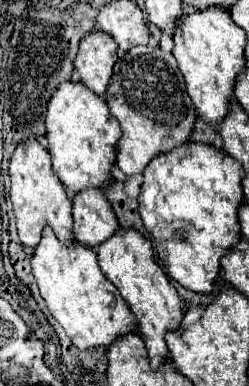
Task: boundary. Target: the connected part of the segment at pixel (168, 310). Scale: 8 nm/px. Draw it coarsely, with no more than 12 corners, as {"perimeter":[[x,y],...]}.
{"perimeter":[[121,227],[97,247],[153,367],[183,309],[153,241]]}

